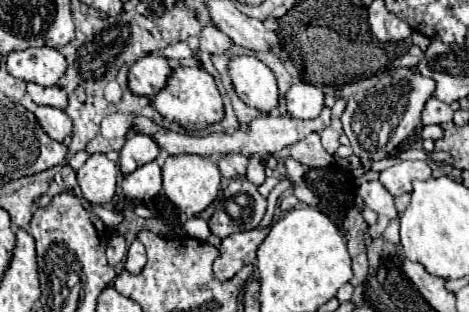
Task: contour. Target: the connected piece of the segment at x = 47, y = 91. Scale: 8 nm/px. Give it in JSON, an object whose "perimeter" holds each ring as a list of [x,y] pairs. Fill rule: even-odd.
{"perimeter":[[[29,82],[27,84],[27,94],[39,106],[53,106],[53,108],[59,108],[59,110],[65,110],[65,106],[67,106],[67,94],[65,94],[65,90],[61,86],[43,88],[39,84]]]}

